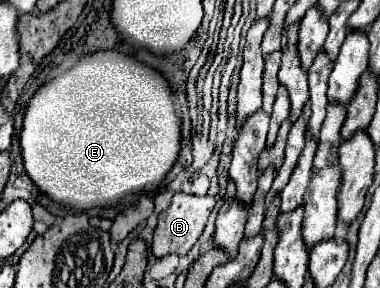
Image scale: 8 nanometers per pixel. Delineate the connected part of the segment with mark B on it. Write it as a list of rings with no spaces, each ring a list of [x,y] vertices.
[[[174,193],[170,207],[158,215],[158,225],[154,229],[154,241],[152,241],[154,257],[164,257],[170,253],[186,255],[192,249],[192,245],[200,239],[200,235],[206,227],[206,221],[214,209],[214,203],[216,201],[210,195],[196,197],[196,195],[188,195],[188,193]]]

